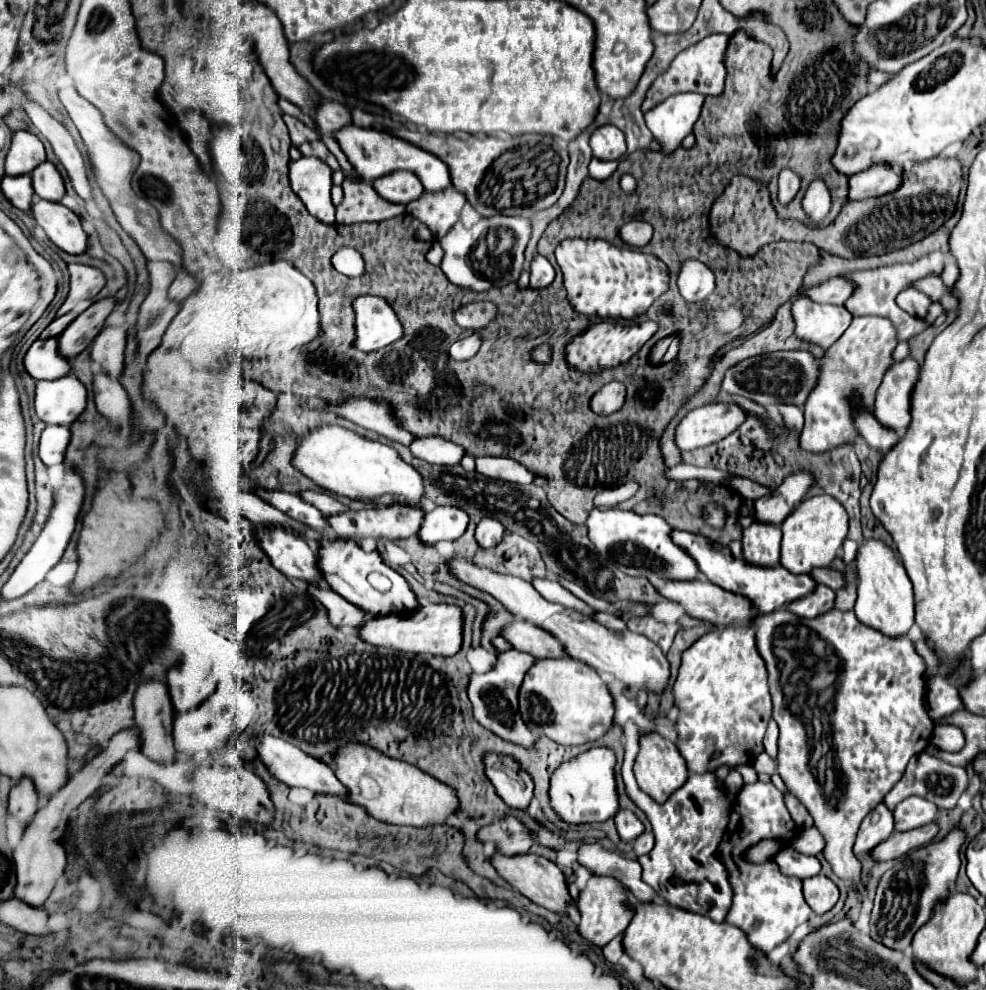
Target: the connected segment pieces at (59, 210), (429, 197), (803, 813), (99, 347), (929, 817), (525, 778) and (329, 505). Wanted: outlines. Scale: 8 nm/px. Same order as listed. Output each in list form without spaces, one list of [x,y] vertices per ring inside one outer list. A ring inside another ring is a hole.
[[[33,198],[31,212],[37,224],[45,230],[49,240],[67,254],[83,254],[87,248],[87,234],[81,228],[79,216],[69,208],[47,202],[41,198]]]
[[[447,188],[437,194],[423,192],[421,198],[407,204],[407,214],[425,222],[429,230],[435,234],[435,238],[441,240],[459,220],[465,202],[465,196],[455,188]]]
[[[787,794],[787,796],[785,796],[785,806],[789,808],[791,818],[795,820],[795,824],[797,824],[799,828],[811,828],[811,826],[813,826],[813,820],[809,818],[809,812],[805,810],[803,804],[797,802],[797,798],[795,798],[793,794]]]
[[[105,326],[91,344],[91,360],[111,378],[119,378],[123,370],[125,326]]]
[[[911,796],[907,800],[903,800],[895,810],[895,830],[903,832],[903,830],[913,830],[919,828],[923,824],[931,824],[937,818],[937,806],[933,802],[927,802],[919,796]]]
[[[487,754],[485,756],[487,776],[497,788],[497,794],[509,808],[527,810],[533,798],[533,780],[523,768],[509,756]]]
[[[305,490],[305,492],[301,492],[301,496],[303,496],[303,500],[305,502],[309,502],[309,504],[313,504],[313,506],[317,506],[321,512],[325,512],[325,514],[341,514],[341,512],[345,512],[345,510],[349,510],[343,502],[339,502],[337,498],[333,498],[331,494],[327,494],[327,492],[313,492],[313,490]]]

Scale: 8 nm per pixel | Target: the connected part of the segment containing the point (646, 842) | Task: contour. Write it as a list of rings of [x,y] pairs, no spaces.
[[[645,832],[645,834],[641,834],[641,836],[639,836],[639,840],[635,840],[635,842],[633,842],[637,856],[643,856],[643,854],[647,854],[647,852],[653,848],[653,844],[655,844],[655,840],[653,840],[653,834],[651,834],[651,832]]]

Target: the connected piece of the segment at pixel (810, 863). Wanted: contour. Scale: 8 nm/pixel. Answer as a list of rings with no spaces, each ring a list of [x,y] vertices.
[[[783,848],[781,854],[775,856],[775,864],[783,874],[789,874],[801,880],[819,874],[819,860],[815,856],[799,854],[793,848]]]

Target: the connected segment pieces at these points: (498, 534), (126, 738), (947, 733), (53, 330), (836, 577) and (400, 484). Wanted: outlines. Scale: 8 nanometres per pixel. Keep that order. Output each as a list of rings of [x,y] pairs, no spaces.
[[[483,518],[475,530],[475,540],[477,540],[479,548],[497,546],[503,540],[503,530],[505,528],[501,522],[497,522],[493,518]]]
[[[123,730],[111,738],[111,742],[103,748],[99,756],[95,756],[77,776],[73,776],[63,790],[59,790],[45,808],[37,810],[33,820],[29,822],[21,844],[15,850],[15,868],[17,868],[17,886],[15,886],[15,898],[31,904],[31,906],[41,906],[47,896],[51,894],[55,882],[61,878],[65,870],[65,850],[61,846],[61,836],[65,832],[69,814],[89,796],[93,796],[101,788],[101,778],[117,764],[123,760],[123,756],[139,746],[139,736],[135,730]]]
[[[937,726],[931,742],[947,752],[959,752],[965,746],[965,736],[959,726]]]
[[[67,312],[65,316],[59,316],[59,318],[55,318],[43,332],[41,332],[41,338],[51,338],[51,336],[59,336],[67,326],[69,326],[69,322],[73,322],[75,320],[75,312]]]
[[[831,568],[811,570],[811,576],[815,578],[815,582],[825,584],[825,586],[829,586],[829,588],[833,588],[833,590],[839,590],[839,588],[845,584],[845,582],[843,582],[841,572],[835,572],[835,570],[831,570]]]
[[[341,426],[311,430],[299,444],[293,464],[321,488],[335,492],[337,496],[373,502],[377,506],[421,506],[421,500],[425,496],[421,474],[403,462],[391,446],[361,438],[359,434],[349,432]]]

